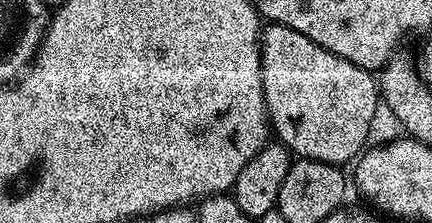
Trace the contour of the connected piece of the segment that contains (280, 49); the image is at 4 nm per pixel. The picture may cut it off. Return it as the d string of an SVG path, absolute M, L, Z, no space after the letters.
M269 23L261 33L261 84L272 134L294 156L346 165L352 164L366 150L371 117L379 100L374 72L351 65L351 61L323 49L323 45L315 45L311 37L303 37L303 33L287 25Z

